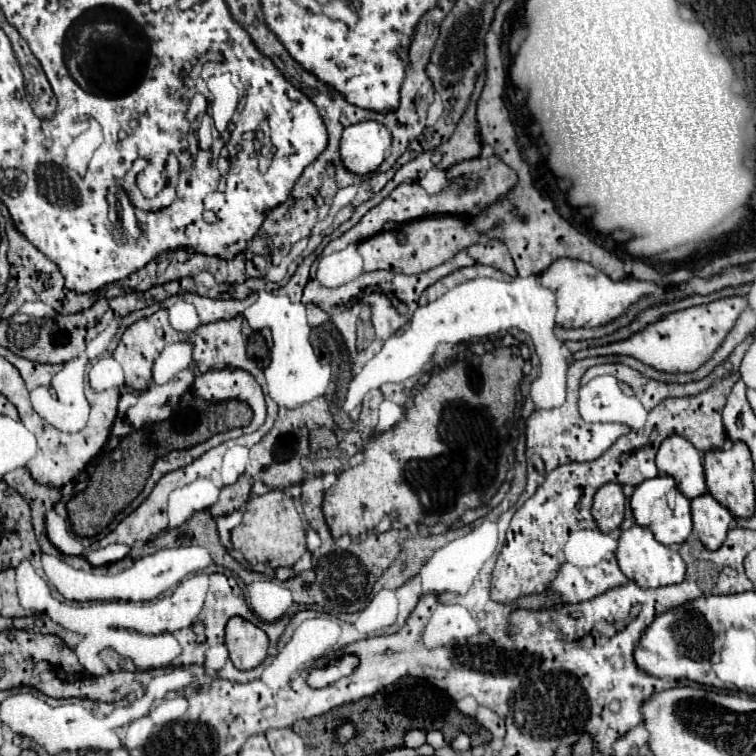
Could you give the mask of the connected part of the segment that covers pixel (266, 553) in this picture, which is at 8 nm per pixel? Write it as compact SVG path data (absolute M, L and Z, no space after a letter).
M273 489L247 501L243 523L231 531L231 541L249 563L269 563L271 567L291 567L307 551L305 531L295 509L295 499L285 495L281 489Z

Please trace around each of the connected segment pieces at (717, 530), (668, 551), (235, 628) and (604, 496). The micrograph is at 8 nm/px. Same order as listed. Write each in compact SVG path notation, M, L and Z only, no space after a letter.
M711 493L691 499L691 515L697 537L707 549L717 549L727 537L733 515Z
M631 525L629 529L621 529L615 555L617 555L619 569L643 589L681 583L685 577L685 561L679 557L679 553L667 545L661 545L651 533L651 529L641 525Z
M231 617L225 629L225 645L237 669L253 669L267 657L269 639L263 629L243 617Z
M607 483L601 485L593 497L593 517L603 533L611 533L619 529L625 511L625 495L623 485Z

